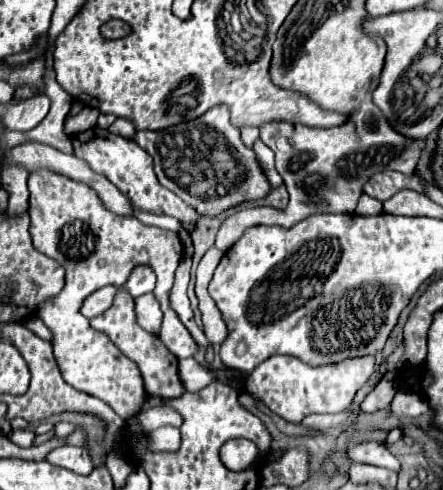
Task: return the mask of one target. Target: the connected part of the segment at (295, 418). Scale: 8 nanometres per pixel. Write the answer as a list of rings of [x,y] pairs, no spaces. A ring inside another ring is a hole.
[[[277,354],[261,362],[249,375],[252,384],[246,384],[248,392],[258,401],[267,404],[275,414],[287,422],[299,424],[309,414],[329,414],[345,410],[355,392],[365,384],[375,366],[375,354],[351,358],[325,366],[309,366],[295,356]]]

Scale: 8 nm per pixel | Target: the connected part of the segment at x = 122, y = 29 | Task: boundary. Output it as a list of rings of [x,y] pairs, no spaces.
[[[109,20],[109,22],[105,22],[105,24],[101,26],[101,34],[103,34],[103,38],[107,38],[107,40],[117,40],[117,38],[121,38],[121,36],[131,34],[131,26],[127,26],[127,24],[121,22],[121,20]]]

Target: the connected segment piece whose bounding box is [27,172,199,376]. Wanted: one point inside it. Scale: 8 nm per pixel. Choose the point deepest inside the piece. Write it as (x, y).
(97, 248)

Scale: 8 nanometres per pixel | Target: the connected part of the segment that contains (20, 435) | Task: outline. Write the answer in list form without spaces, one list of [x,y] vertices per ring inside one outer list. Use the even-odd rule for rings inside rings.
[[[23,430],[23,432],[11,432],[9,434],[9,440],[13,442],[13,444],[17,444],[17,446],[31,446],[33,444],[33,438],[35,438],[35,434],[31,432],[31,430]]]

